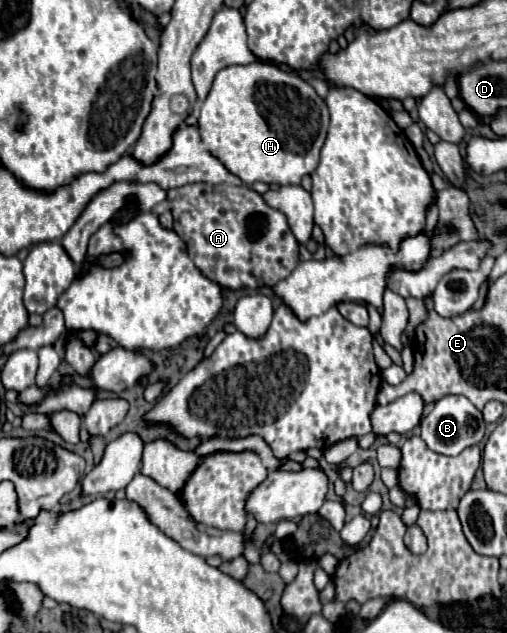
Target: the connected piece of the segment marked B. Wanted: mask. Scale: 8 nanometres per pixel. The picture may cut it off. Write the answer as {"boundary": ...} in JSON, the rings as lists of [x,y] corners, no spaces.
{"boundary":[[[446,395],[434,405],[434,409],[426,415],[420,427],[422,427],[422,439],[432,451],[440,455],[460,455],[466,447],[480,443],[480,439],[484,437],[486,423],[482,419],[482,413],[466,397]]]}

